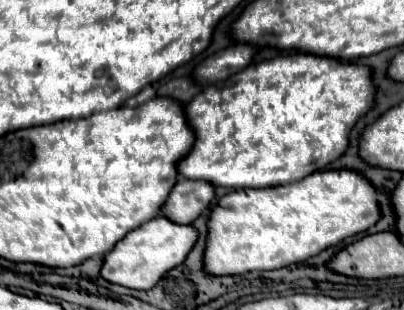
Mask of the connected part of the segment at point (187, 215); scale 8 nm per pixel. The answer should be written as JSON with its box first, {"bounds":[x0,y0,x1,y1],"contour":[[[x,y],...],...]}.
{"bounds":[165,180,215,224],"contour":[[[177,180],[173,194],[165,202],[165,214],[171,220],[189,224],[197,220],[215,200],[215,186],[207,180]]]}

